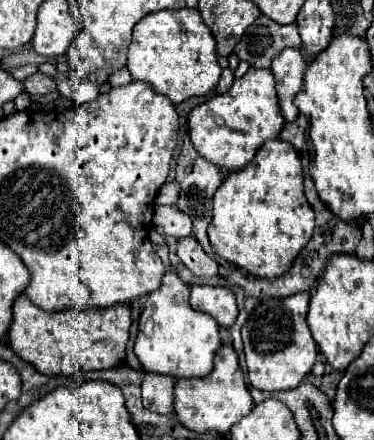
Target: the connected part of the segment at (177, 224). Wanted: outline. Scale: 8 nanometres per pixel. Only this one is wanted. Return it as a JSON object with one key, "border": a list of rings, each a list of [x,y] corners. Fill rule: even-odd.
{"border":[[[158,206],[154,212],[154,226],[176,240],[186,238],[186,236],[194,236],[190,218],[184,212],[176,210],[174,206]]]}

